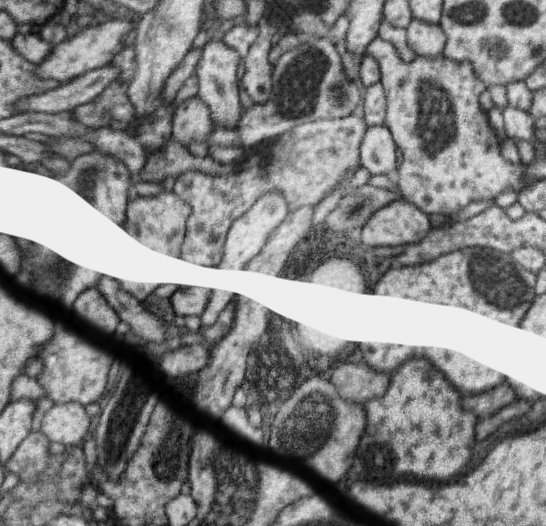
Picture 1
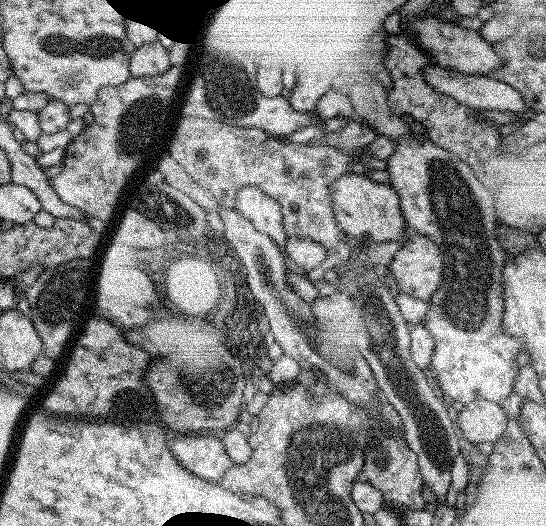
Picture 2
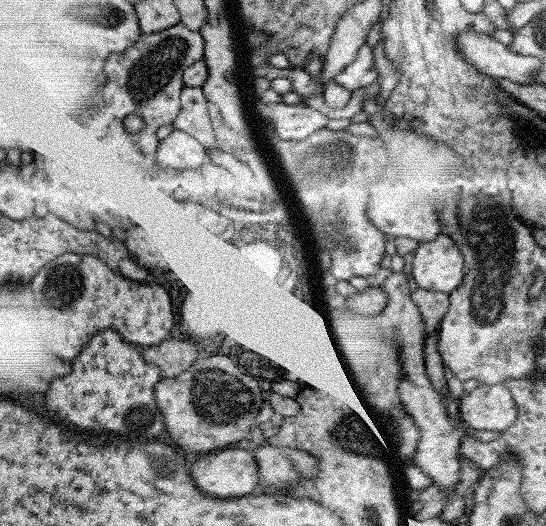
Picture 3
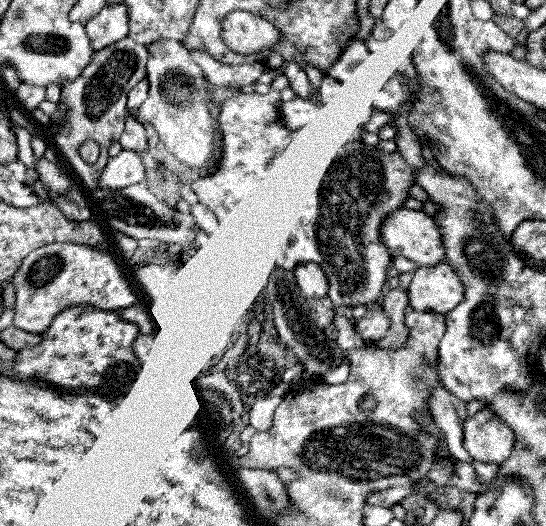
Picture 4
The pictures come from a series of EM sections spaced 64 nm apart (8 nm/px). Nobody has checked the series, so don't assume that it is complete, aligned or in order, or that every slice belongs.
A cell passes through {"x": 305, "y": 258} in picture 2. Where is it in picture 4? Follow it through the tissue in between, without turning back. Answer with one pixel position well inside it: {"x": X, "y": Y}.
{"x": 313, "y": 283}

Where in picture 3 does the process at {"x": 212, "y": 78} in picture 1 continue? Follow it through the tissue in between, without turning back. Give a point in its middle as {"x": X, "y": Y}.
{"x": 355, "y": 25}

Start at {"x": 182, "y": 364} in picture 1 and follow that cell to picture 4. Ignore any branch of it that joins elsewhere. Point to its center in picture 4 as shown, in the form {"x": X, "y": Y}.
{"x": 375, "y": 325}

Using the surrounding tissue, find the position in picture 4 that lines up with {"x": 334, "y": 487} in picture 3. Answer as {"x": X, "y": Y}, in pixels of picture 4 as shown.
{"x": 289, "y": 513}

